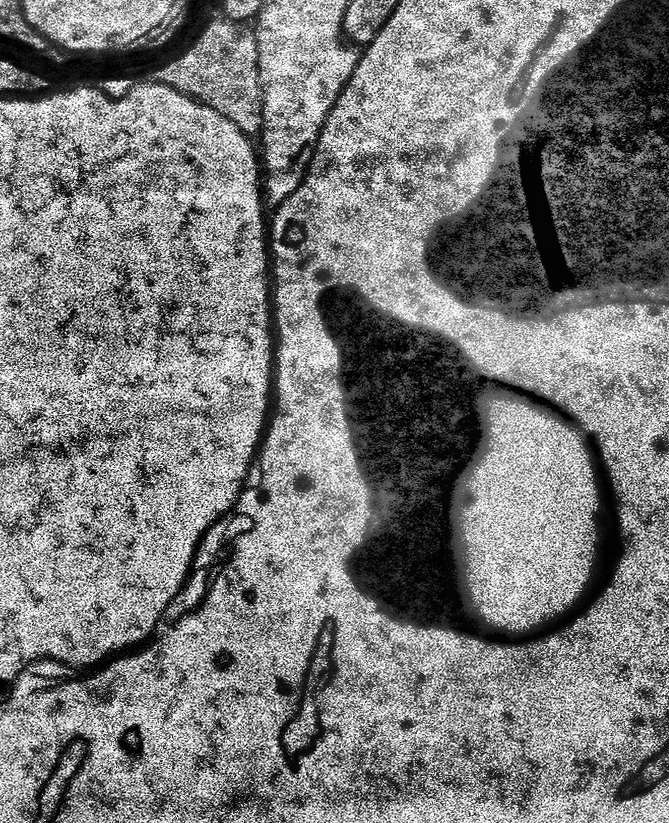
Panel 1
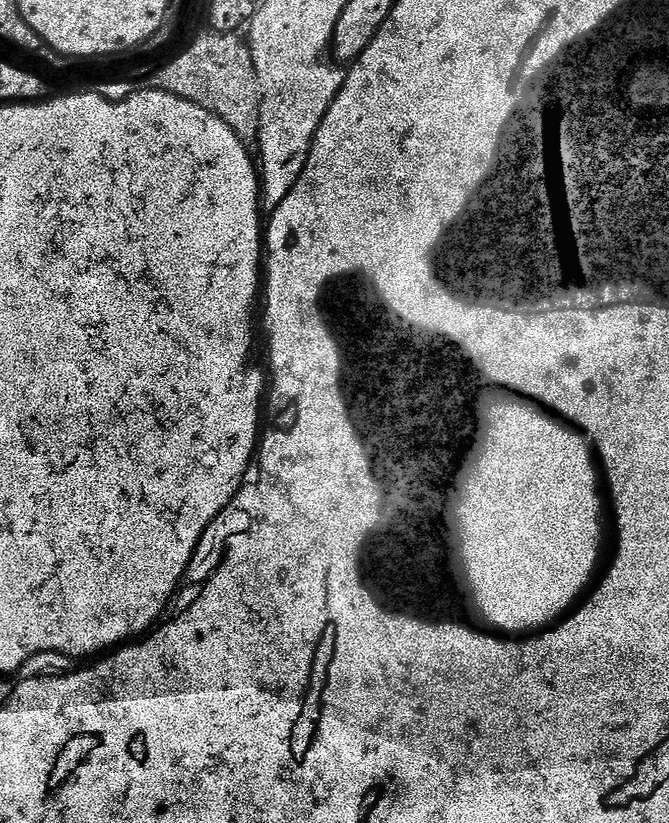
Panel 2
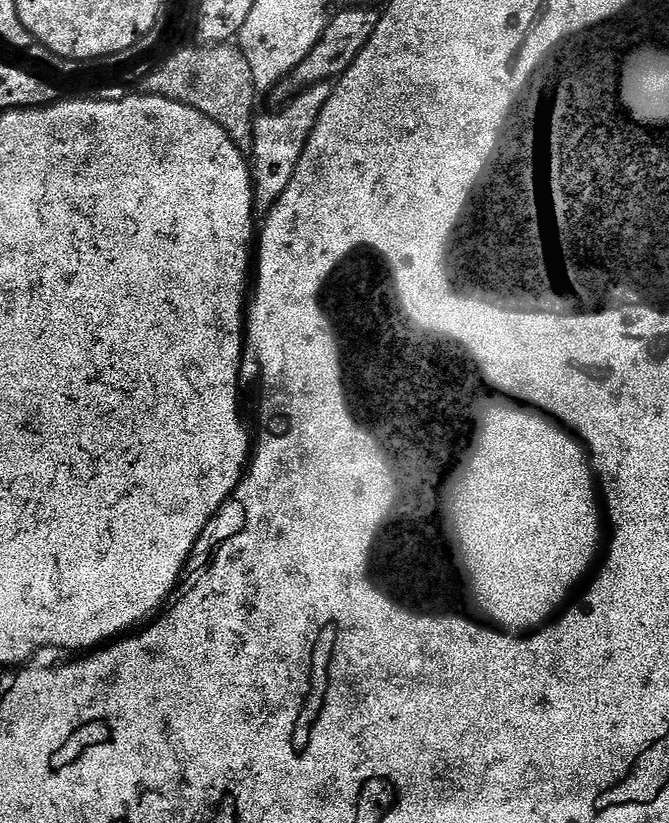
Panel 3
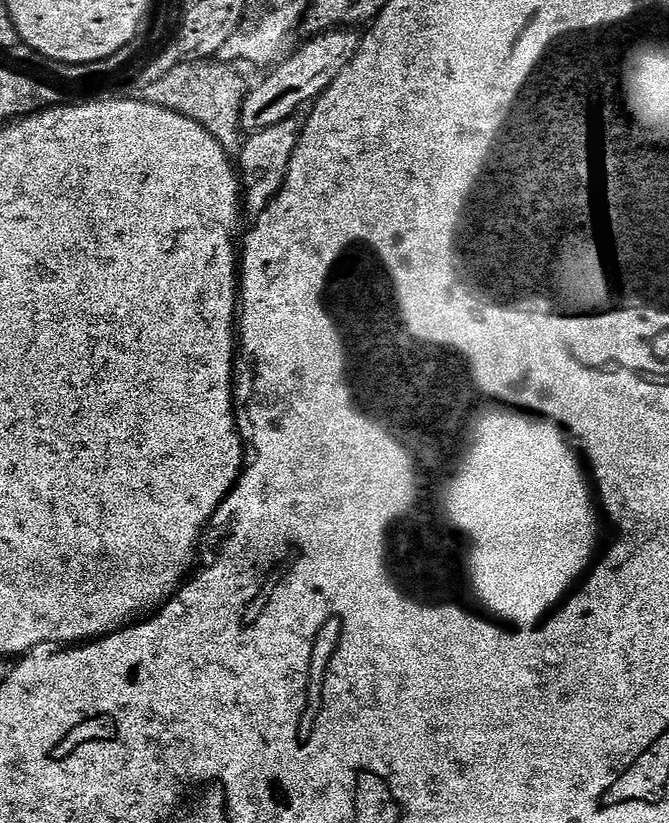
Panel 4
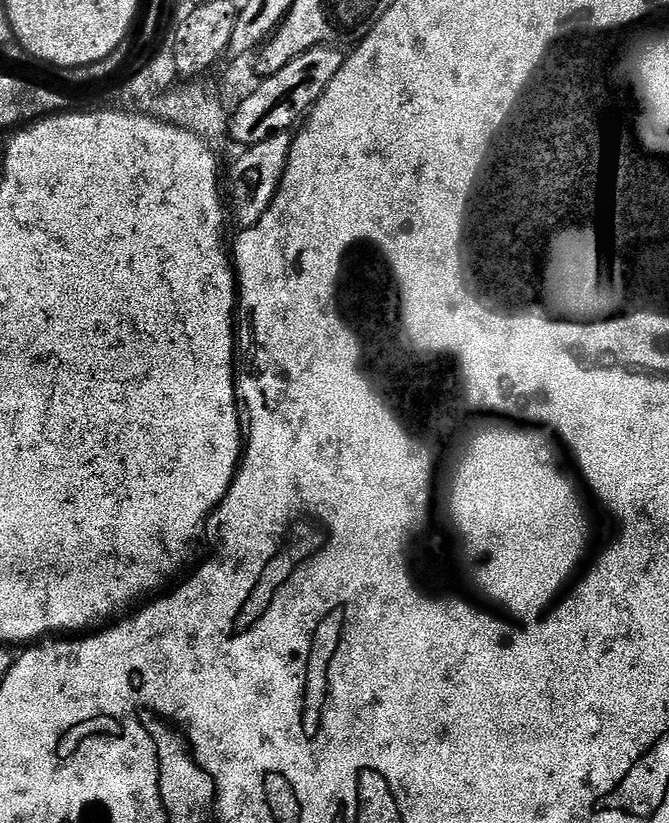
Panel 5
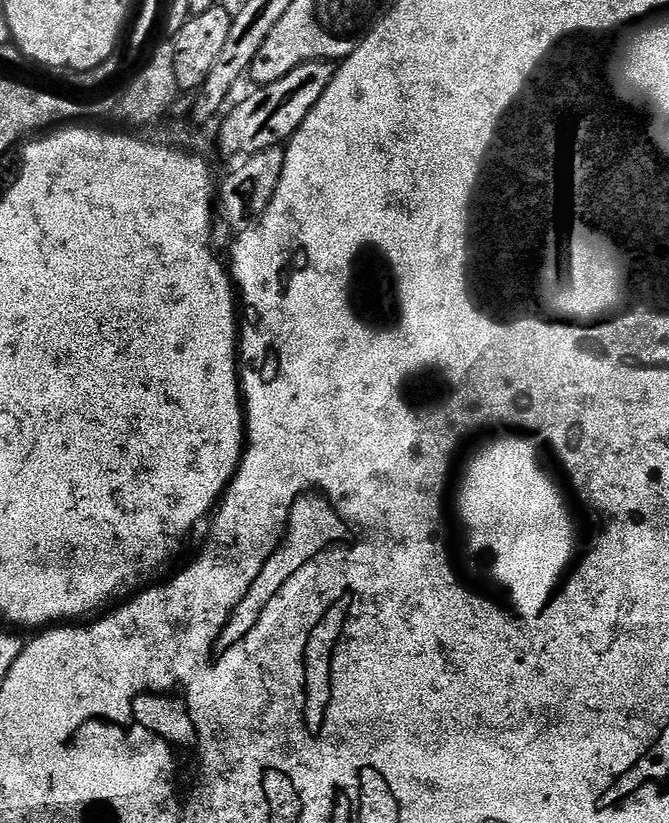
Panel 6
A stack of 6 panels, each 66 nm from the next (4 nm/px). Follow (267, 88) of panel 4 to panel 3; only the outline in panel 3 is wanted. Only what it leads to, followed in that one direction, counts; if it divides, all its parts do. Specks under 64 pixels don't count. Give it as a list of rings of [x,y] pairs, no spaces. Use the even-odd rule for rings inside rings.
[[[344,8],[340,13],[333,15],[328,21],[326,30],[321,34],[320,41],[310,50],[310,54],[293,70],[290,79],[281,80],[271,89],[272,96],[279,102],[284,102],[293,95],[292,83],[299,86],[311,86],[339,78],[349,66],[358,58],[360,51],[370,42],[374,30],[378,26],[381,13],[372,8]]]

